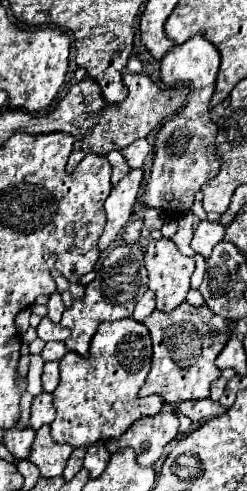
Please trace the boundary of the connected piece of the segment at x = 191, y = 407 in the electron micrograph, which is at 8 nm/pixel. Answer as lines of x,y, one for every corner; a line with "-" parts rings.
203,398
203,400
187,400
187,402
181,402
175,408
175,414
183,414
183,416
191,418
191,422
203,424
203,422
215,418
215,416
225,414
225,408
221,408
219,402
213,402
209,398

